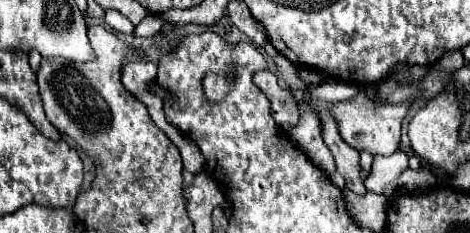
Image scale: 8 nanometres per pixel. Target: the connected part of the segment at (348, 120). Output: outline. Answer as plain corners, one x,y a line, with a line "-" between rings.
357,93
353,99
331,103
329,111
337,119
337,127
341,137
351,143
355,149
367,149
373,155
393,155
399,147
399,137
401,137
401,121
407,115
411,107
411,101
391,105
391,103
377,103
373,97
367,93

